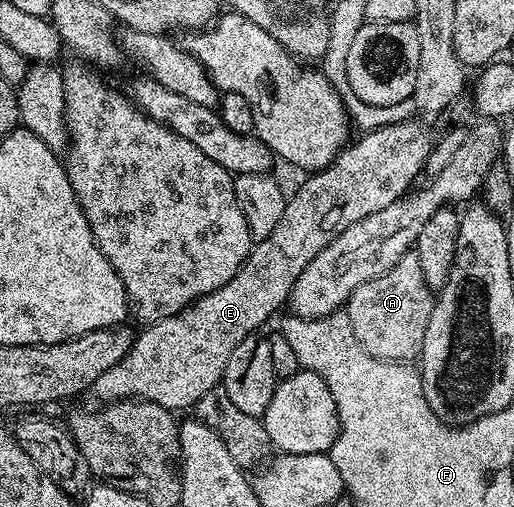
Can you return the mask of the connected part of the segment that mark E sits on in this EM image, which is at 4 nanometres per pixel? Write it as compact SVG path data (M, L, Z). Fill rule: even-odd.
M392 122L389 126L380 126L377 130L372 130L369 134L364 134L360 139L353 141L351 144L341 150L339 156L333 160L325 170L318 170L307 175L308 178L296 191L287 195L284 211L282 217L278 219L278 225L274 228L274 232L270 232L270 236L266 236L266 240L255 243L252 250L248 254L248 259L244 261L243 266L236 275L232 277L226 284L222 284L222 288L218 288L214 292L210 292L206 296L199 298L197 302L192 303L191 306L185 308L180 314L170 316L166 320L158 320L151 324L145 325L141 334L137 333L132 339L132 347L130 352L126 352L126 356L122 356L122 360L118 360L118 364L114 364L114 368L109 368L106 372L102 372L102 376L98 376L98 380L94 380L90 394L94 396L95 400L100 404L107 404L110 402L126 402L129 400L139 400L141 402L153 402L162 408L173 412L181 412L180 410L191 411L197 404L198 400L202 400L202 396L206 396L206 392L210 392L214 387L221 385L224 381L224 373L226 372L226 363L230 360L230 356L234 352L234 348L238 348L238 344L242 344L242 340L246 340L246 336L257 333L261 328L260 325L279 308L284 306L289 301L294 288L295 281L298 280L302 274L302 270L310 264L310 260L314 260L318 252L322 252L324 248L338 235L349 228L350 225L355 224L358 220L363 220L366 216L371 216L374 212L379 212L382 208L389 207L390 204L403 197L413 189L416 177L421 173L425 173L428 157L434 145L434 134L427 130L420 122Z

